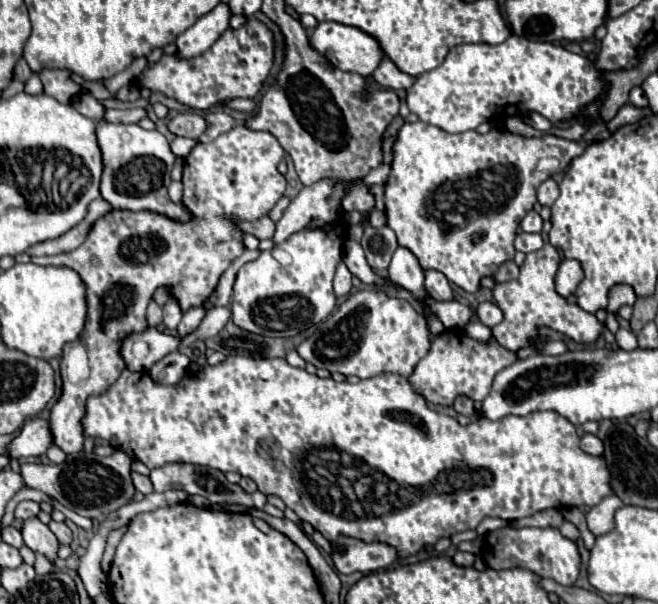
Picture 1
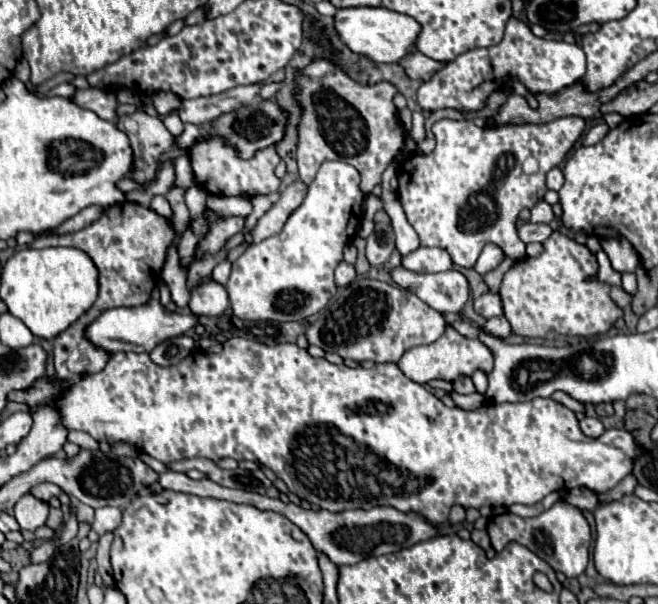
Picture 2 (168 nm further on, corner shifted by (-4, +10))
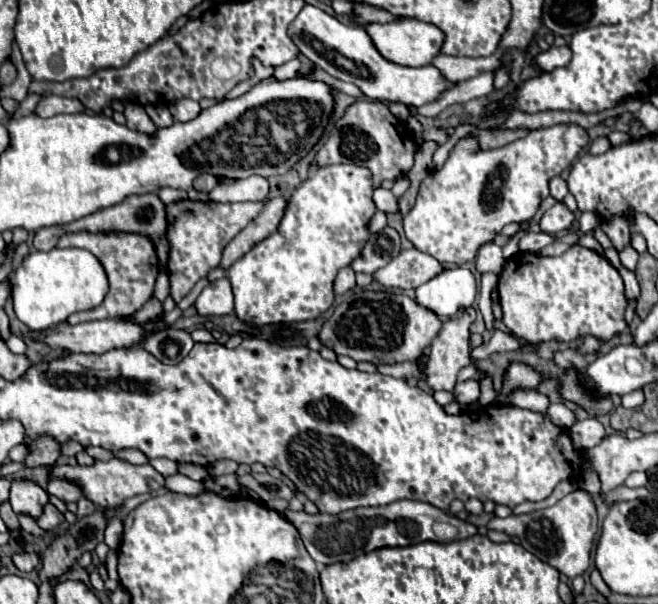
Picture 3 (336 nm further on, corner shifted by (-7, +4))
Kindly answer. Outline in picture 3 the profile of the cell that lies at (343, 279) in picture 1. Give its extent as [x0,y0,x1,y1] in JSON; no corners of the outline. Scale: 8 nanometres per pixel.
[335,266,355,294]

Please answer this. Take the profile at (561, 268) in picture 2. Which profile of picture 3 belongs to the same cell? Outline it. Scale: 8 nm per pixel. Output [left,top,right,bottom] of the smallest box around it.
[497,244,627,344]

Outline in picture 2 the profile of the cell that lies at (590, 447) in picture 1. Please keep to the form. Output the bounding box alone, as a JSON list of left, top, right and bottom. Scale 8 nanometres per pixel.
[580,416,604,438]

